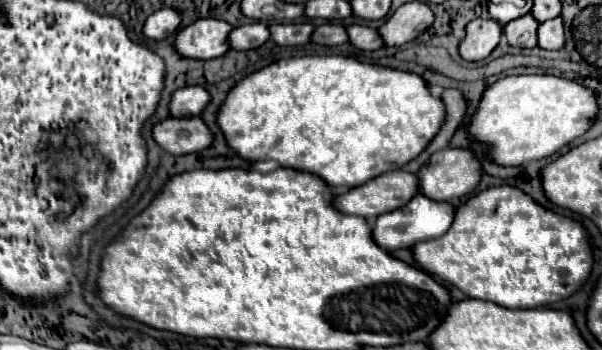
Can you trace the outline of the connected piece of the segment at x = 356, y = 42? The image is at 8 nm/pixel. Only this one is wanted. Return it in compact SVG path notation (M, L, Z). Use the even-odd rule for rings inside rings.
M358 24L346 26L346 34L348 34L348 40L352 46L366 50L366 52L372 52L372 50L378 50L384 46L380 40L380 34L368 26L358 26Z

